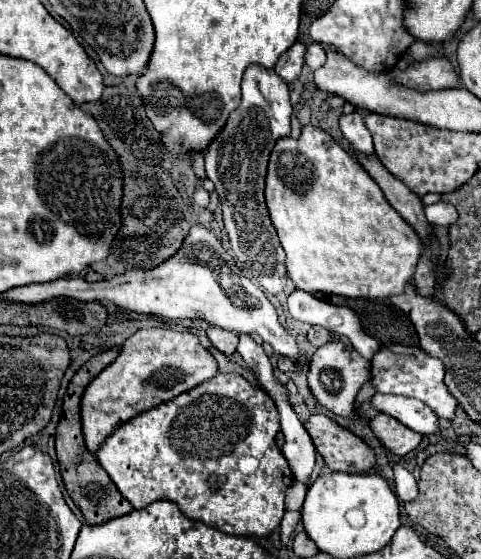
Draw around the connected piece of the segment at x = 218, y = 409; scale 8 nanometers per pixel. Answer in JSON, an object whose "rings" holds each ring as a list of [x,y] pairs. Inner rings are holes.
{"rings":[[[219,373],[215,379],[151,407],[121,423],[99,447],[97,459],[117,485],[119,493],[135,507],[143,509],[153,501],[173,501],[181,513],[231,535],[271,535],[285,515],[285,491],[293,483],[293,473],[275,443],[279,413],[271,397],[251,385],[239,373]]]}

